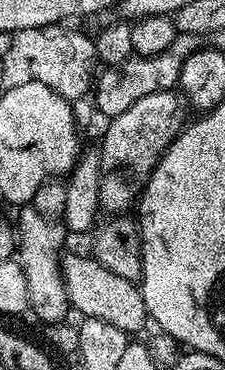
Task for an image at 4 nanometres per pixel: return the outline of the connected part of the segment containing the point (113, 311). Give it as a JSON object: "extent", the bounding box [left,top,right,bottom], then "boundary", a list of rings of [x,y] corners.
{"extent":[62,257,150,335],"boundary":[[[67,257],[62,261],[64,274],[64,286],[68,292],[68,303],[73,310],[80,312],[81,318],[93,317],[102,319],[102,323],[114,323],[123,333],[136,335],[144,324],[149,324],[150,318],[144,300],[140,294],[140,286],[137,282],[122,279],[122,275],[114,275],[102,263],[98,263],[95,257]]]}

